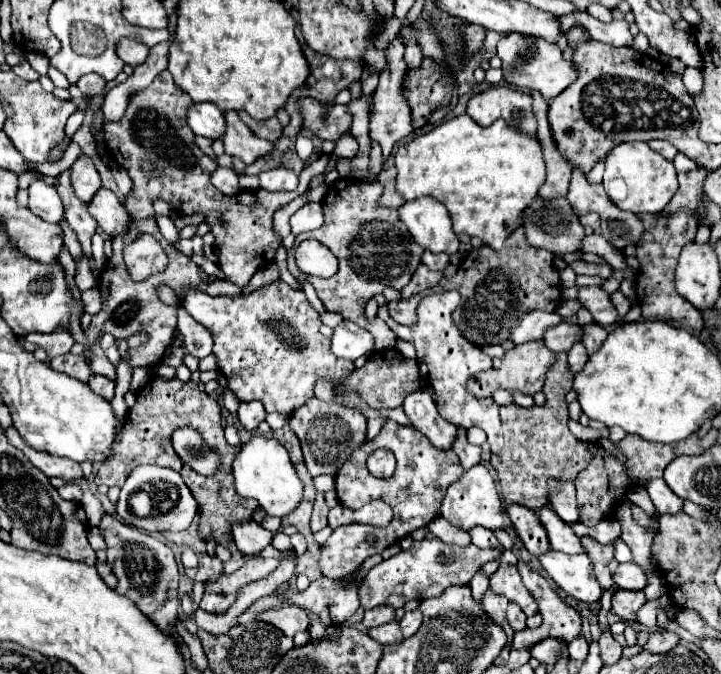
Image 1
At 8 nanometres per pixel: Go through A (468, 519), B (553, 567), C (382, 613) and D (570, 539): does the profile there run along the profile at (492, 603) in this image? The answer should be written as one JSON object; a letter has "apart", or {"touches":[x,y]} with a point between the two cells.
{"A":"apart","B":"apart","C":"apart","D":"apart"}

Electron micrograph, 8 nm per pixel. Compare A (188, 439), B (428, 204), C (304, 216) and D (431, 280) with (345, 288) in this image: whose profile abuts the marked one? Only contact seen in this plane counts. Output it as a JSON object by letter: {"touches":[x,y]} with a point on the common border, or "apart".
{"A":"apart","B":{"touches":[408,231]},"C":{"touches":[319,226]},"D":{"touches":[411,276]}}

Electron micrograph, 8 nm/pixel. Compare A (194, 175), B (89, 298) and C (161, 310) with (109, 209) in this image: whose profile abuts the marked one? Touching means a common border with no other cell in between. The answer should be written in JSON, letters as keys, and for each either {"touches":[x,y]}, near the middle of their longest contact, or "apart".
{"A":{"touches":[127,212]},"B":"apart","C":{"touches":[123,233]}}

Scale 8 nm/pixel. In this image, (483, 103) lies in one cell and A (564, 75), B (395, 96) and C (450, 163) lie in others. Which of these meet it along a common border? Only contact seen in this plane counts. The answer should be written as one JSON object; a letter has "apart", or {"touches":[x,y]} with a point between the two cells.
{"A":{"touches":[516,88]},"B":"apart","C":{"touches":[497,120]}}

